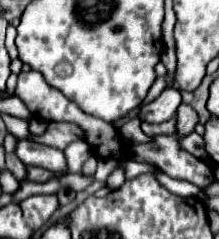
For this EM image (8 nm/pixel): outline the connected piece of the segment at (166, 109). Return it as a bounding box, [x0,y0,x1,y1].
[139,88,181,124]

